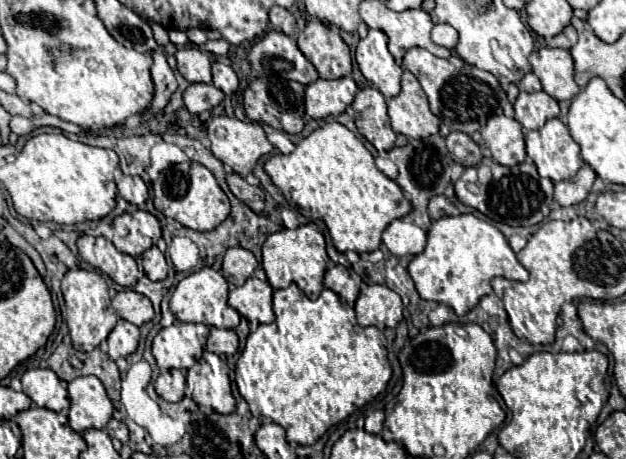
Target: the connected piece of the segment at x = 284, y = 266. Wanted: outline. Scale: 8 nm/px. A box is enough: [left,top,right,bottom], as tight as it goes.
[263,222,329,300]

